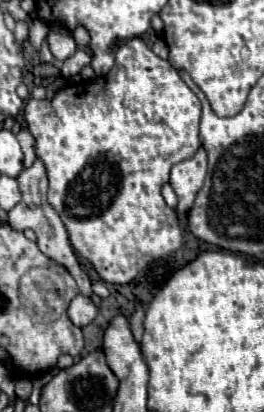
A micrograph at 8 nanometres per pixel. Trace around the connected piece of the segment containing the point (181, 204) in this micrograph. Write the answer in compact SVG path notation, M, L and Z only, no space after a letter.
M200 147L194 157L180 161L172 167L170 185L172 185L174 193L178 195L178 207L176 207L178 215L188 213L188 209L192 207L196 193L200 191L200 187L204 183L206 165L208 165L208 155L206 155L206 149Z

